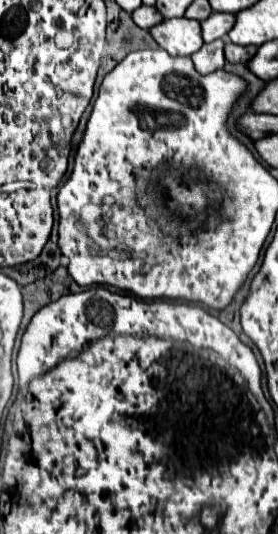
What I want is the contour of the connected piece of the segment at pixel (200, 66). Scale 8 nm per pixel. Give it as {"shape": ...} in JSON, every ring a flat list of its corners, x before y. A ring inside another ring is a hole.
{"shape":[[217,39,213,43,203,45,197,53,193,53,191,61,195,65,195,71,201,73,201,75,207,75,207,73,213,73,213,71,221,69,225,65,223,45,225,45,225,39]]}

